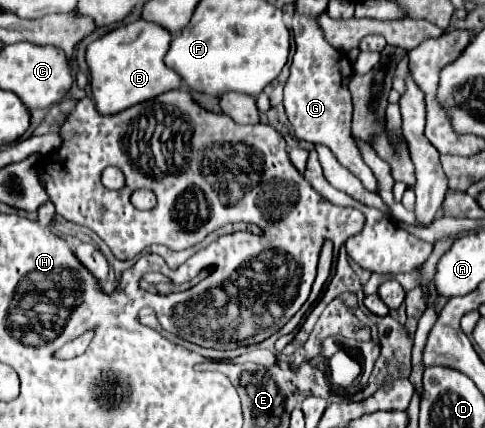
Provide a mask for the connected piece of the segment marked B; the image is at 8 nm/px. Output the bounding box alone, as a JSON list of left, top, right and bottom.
[85,19,183,115]

